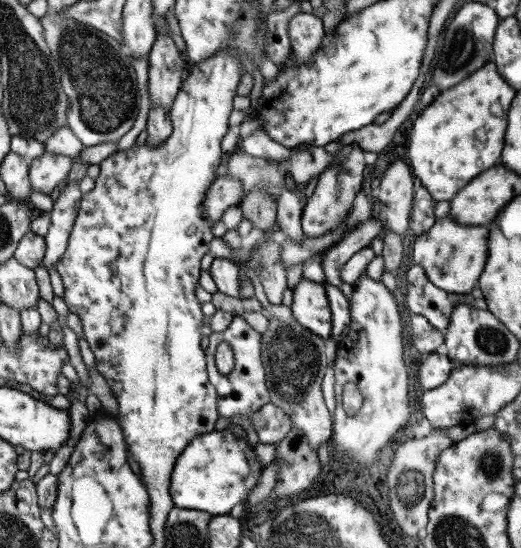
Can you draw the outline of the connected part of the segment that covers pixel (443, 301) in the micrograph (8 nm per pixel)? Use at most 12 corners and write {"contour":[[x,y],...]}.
{"contour":[[420,265],[406,270],[406,308],[442,335],[457,304],[487,310],[478,286],[468,294],[436,288]]}

